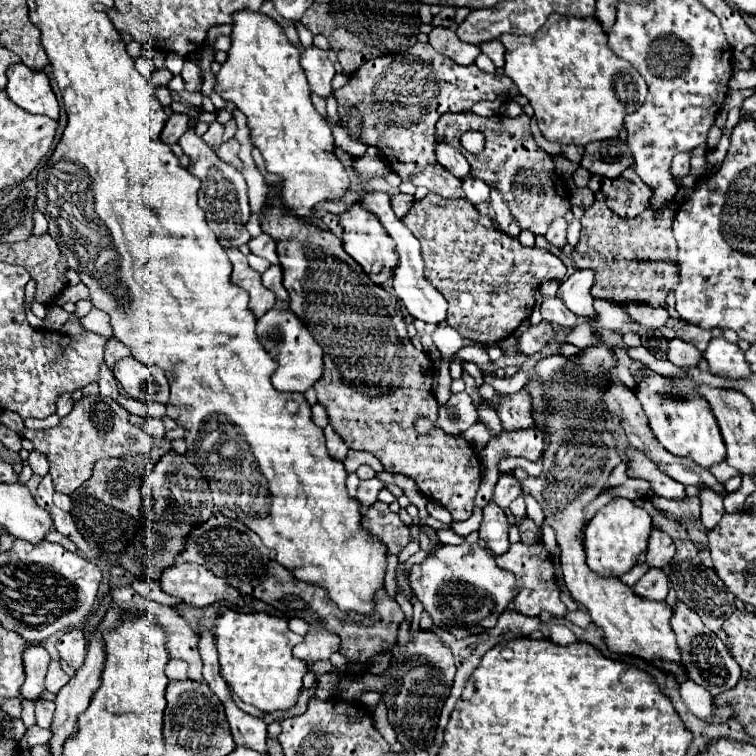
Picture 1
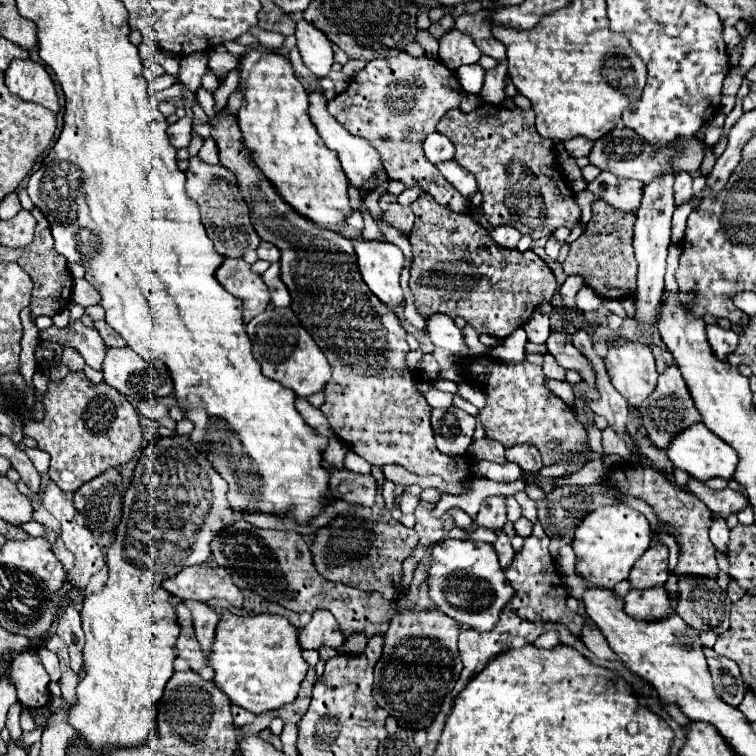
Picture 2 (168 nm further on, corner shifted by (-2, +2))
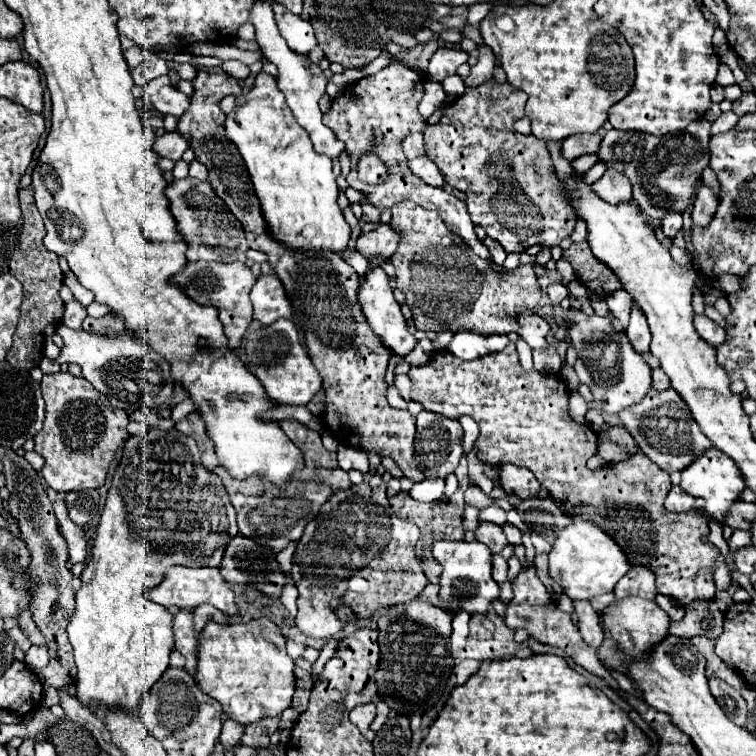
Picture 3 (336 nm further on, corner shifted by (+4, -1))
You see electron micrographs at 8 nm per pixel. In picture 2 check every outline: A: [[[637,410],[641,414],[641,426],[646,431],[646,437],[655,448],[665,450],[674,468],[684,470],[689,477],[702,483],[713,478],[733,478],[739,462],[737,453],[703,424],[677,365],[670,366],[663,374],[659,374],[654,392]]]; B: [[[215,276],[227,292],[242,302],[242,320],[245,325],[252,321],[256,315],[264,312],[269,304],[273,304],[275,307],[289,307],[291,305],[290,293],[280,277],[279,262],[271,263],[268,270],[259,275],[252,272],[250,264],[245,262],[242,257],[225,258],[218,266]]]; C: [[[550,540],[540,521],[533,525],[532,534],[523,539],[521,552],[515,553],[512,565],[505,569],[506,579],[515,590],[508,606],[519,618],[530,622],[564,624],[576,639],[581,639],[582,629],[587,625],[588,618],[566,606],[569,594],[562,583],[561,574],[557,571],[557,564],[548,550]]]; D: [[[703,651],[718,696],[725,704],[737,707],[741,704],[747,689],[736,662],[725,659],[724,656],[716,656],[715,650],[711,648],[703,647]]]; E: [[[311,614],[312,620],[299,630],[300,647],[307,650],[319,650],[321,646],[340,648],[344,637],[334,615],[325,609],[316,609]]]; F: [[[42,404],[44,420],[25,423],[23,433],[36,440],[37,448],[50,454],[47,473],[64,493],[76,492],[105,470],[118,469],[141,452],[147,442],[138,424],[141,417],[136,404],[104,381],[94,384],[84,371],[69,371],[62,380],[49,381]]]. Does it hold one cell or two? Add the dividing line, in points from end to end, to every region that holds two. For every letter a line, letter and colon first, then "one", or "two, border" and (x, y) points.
A: two, border (701, 422), (696, 422), (681, 430), (668, 444), (666, 452)
B: two, border (261, 275), (261, 280), (267, 287), (271, 303)
C: one
D: one
E: one
F: one

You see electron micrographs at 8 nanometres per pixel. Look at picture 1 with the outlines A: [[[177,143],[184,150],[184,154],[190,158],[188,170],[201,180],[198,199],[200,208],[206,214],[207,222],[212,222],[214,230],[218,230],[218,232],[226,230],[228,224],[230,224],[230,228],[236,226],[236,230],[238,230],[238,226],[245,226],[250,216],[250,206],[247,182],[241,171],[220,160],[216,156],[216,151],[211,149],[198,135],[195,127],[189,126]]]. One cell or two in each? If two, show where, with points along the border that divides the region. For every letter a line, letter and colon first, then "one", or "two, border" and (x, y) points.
A: one

